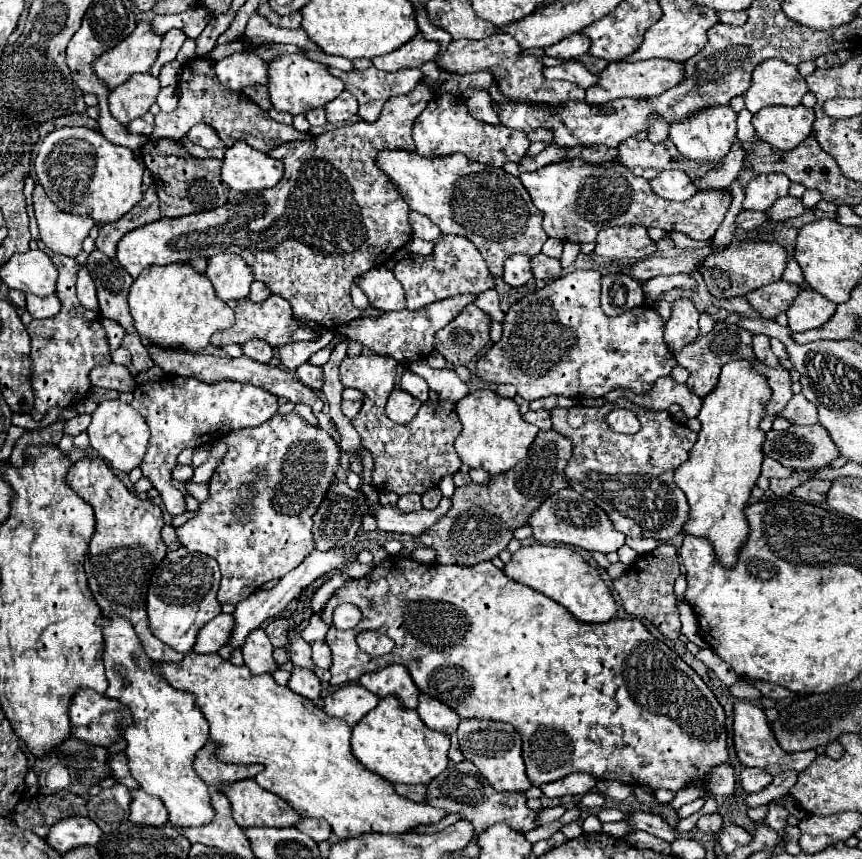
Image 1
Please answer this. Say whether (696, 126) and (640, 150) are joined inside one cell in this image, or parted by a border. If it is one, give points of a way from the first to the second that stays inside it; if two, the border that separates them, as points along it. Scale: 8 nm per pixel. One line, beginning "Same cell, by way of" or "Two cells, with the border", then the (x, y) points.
Two cells, with the border (669, 138), (683, 157), (696, 161), (702, 166), (710, 165), (711, 169)

